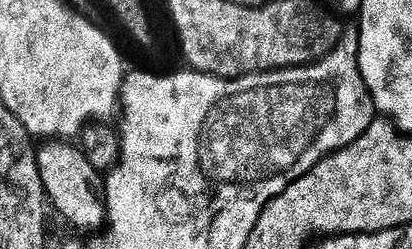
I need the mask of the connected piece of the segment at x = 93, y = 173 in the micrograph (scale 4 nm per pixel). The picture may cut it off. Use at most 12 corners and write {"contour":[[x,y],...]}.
{"contour":[[47,138],[35,157],[46,203],[104,227],[104,177],[86,151]]}

